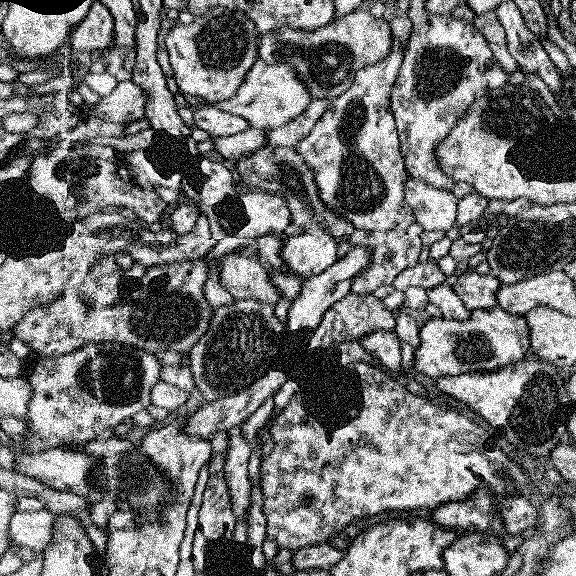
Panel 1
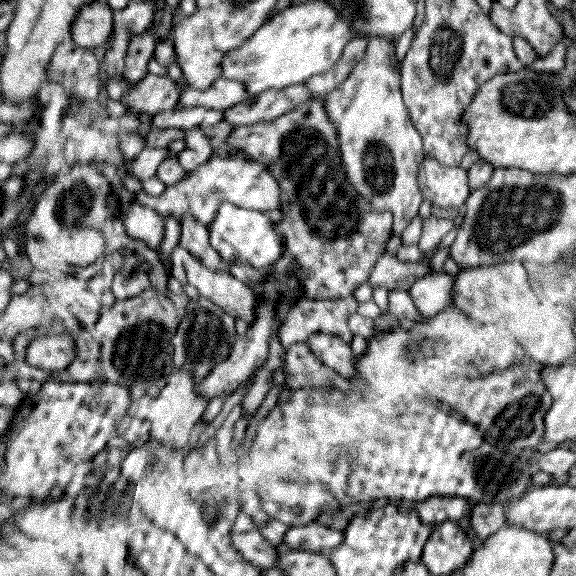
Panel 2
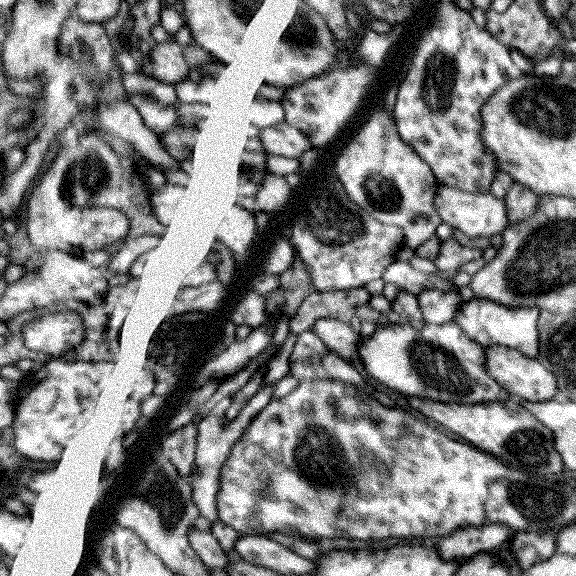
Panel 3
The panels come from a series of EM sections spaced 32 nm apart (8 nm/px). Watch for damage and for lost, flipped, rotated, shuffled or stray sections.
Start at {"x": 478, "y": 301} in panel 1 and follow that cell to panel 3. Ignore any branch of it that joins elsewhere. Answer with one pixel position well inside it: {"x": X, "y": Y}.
{"x": 436, "y": 306}

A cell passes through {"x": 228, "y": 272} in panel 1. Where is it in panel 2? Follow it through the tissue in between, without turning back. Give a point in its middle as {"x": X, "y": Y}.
{"x": 236, "y": 300}

